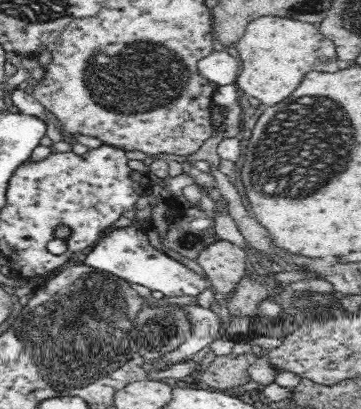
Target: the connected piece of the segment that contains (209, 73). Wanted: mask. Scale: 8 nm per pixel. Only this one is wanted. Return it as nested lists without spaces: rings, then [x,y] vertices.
[[[216,47],[209,56],[198,62],[197,70],[199,75],[217,86],[233,85],[240,72],[240,61],[229,49]]]

